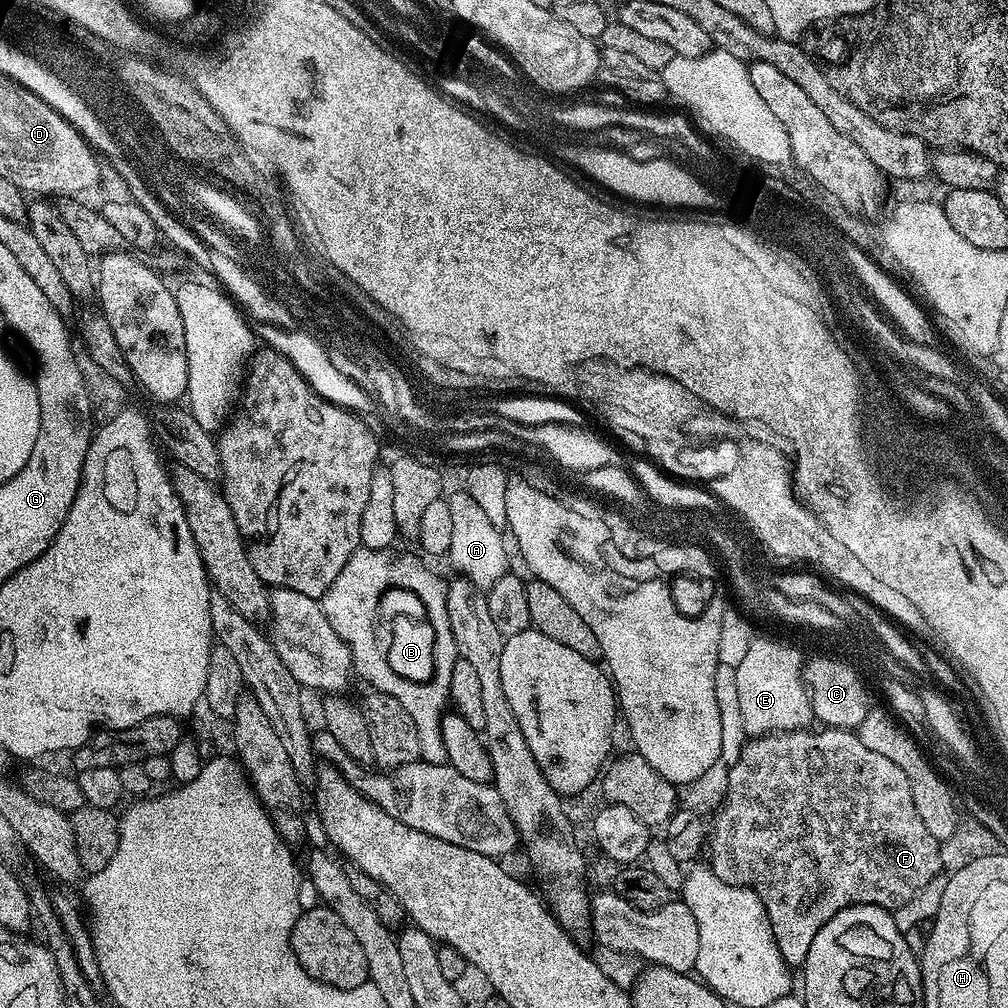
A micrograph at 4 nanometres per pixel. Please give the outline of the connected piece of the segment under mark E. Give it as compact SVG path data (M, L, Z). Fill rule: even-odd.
M762 634L750 644L747 655L736 667L738 702L741 703L743 725L749 737L755 738L777 732L807 729L815 716L804 681L805 657L790 644L784 644Z

